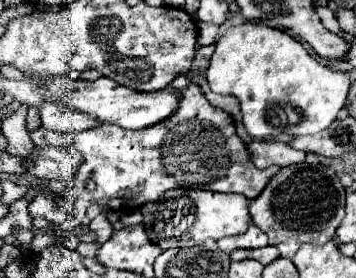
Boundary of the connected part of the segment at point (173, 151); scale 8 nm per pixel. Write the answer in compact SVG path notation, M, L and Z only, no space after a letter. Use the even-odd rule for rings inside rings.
M190 82L190 86L178 94L182 94L178 112L150 128L124 130L104 124L78 134L60 134L40 126L30 132L30 138L38 148L74 144L82 152L84 162L80 166L80 174L72 182L70 196L80 202L84 212L88 208L132 212L136 206L156 200L160 194L172 188L238 192L248 200L254 200L280 168L270 166L266 170L258 170L254 166L246 144L236 134L232 116L228 112L226 116L218 116L214 106L202 94L200 86ZM86 180L96 182L92 192L86 190Z

